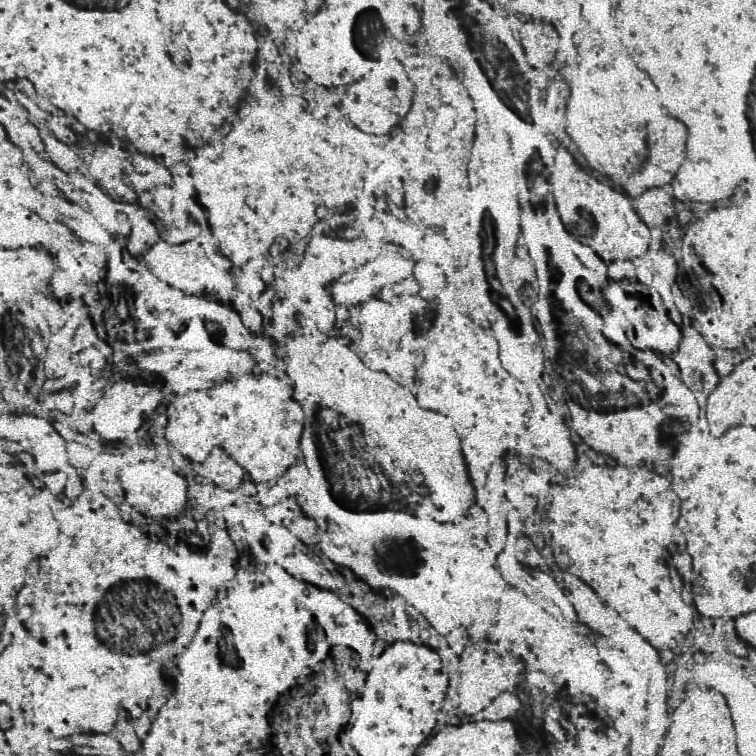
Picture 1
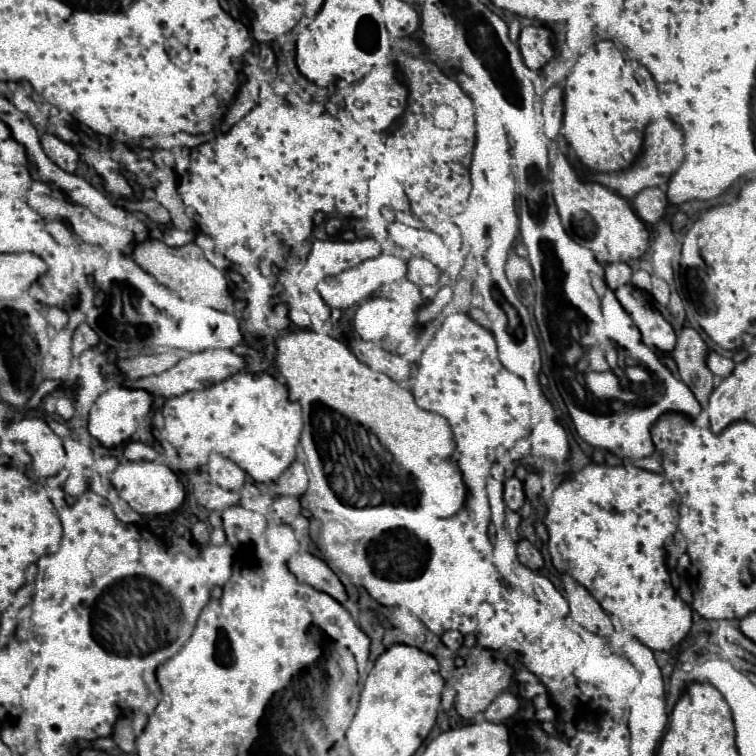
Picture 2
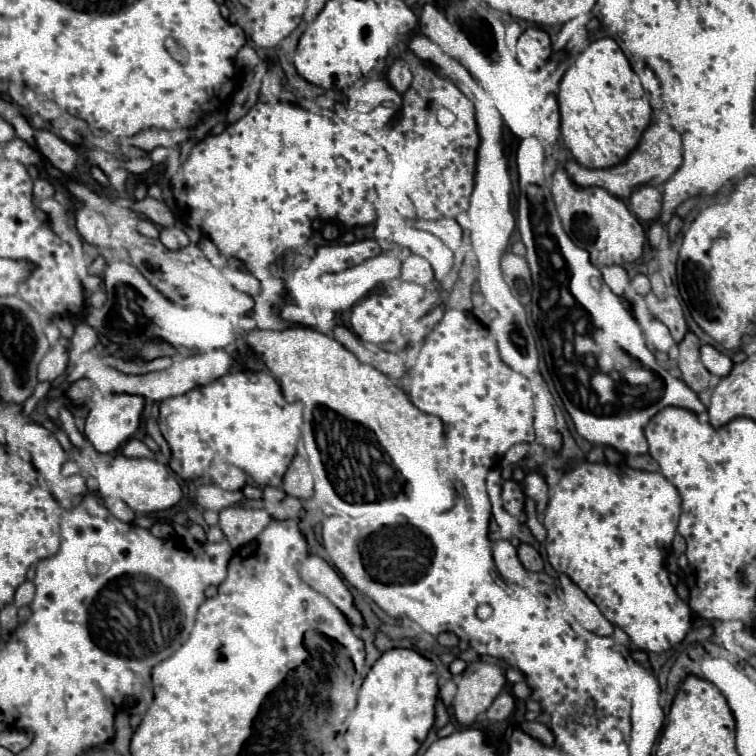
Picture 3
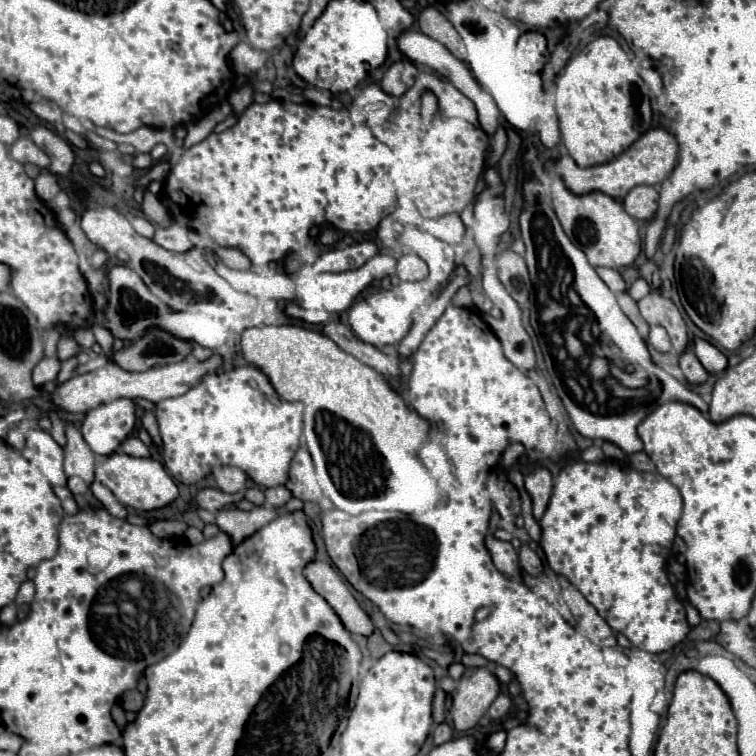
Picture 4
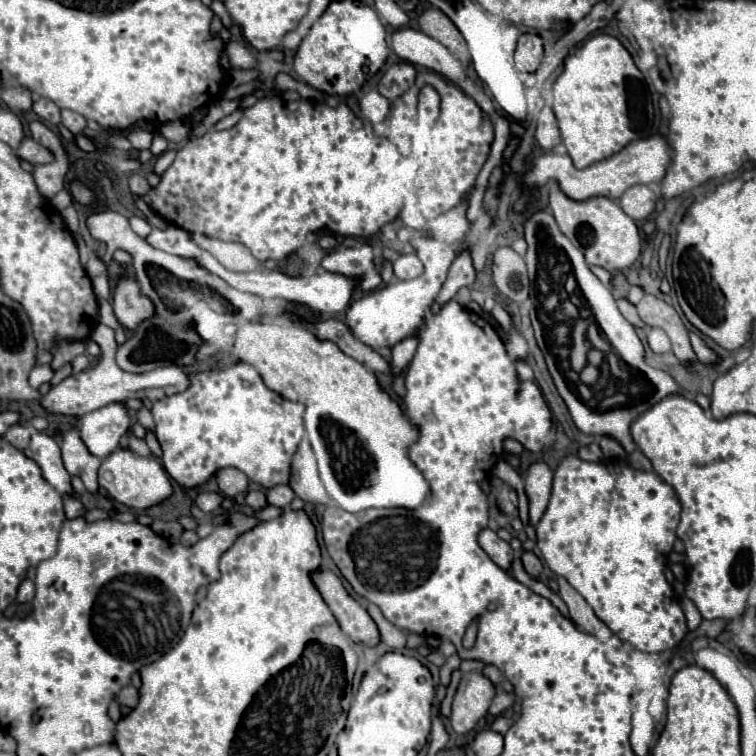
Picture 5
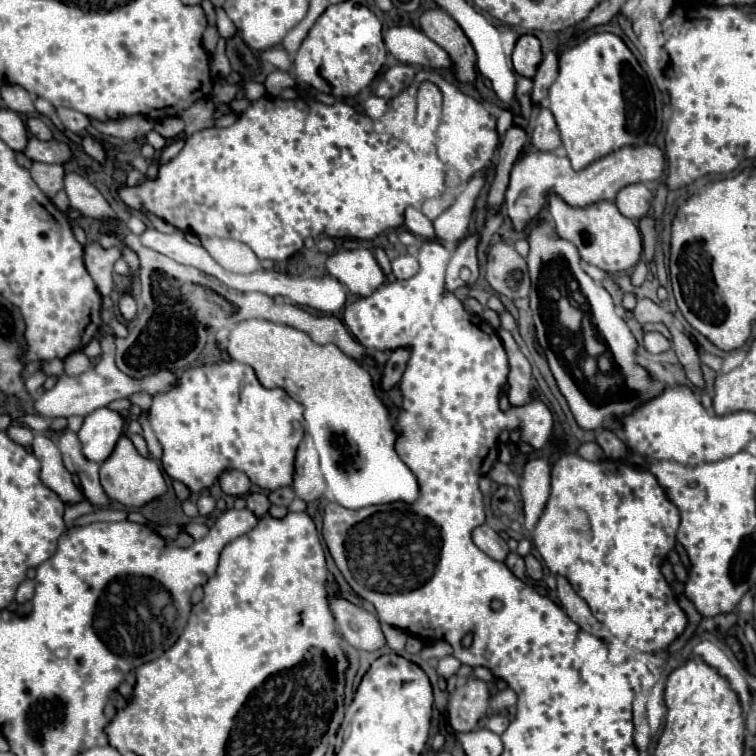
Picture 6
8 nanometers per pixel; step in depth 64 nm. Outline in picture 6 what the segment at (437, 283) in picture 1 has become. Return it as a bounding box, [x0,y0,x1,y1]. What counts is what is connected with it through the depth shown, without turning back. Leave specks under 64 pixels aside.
[392,254,418,280]

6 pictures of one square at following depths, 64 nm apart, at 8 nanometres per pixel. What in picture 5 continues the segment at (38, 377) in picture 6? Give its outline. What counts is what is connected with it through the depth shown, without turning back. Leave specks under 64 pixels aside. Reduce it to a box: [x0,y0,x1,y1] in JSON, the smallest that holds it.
[28,366,54,388]

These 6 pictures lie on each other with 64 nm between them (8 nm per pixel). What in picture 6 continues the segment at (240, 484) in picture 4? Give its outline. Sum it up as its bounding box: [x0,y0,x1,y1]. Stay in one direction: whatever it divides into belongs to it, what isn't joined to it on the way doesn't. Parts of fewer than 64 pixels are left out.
[220,470,252,496]

